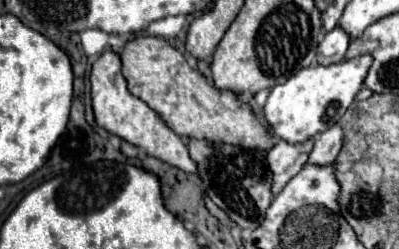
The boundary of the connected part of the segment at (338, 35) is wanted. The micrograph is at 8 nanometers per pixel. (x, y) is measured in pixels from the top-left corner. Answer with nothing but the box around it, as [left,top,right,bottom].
[318,26,350,66]

